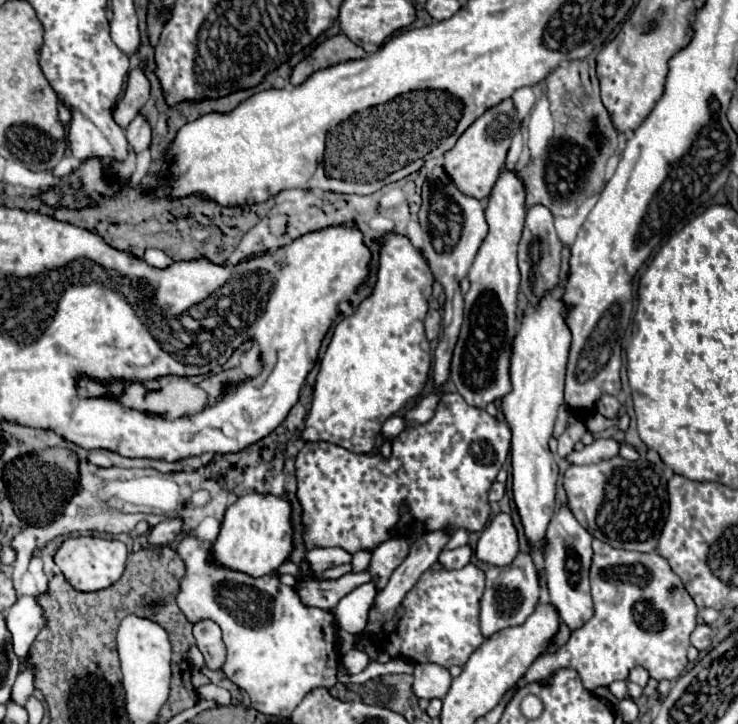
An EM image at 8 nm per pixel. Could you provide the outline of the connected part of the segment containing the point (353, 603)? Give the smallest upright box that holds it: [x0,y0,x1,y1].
[335,577,379,633]

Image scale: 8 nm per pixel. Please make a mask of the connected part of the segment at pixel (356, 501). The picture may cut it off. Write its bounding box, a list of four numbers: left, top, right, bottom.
[297,393,511,553]

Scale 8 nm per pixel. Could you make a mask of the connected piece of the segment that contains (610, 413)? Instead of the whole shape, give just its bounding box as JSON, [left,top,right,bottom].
[595,393,619,417]

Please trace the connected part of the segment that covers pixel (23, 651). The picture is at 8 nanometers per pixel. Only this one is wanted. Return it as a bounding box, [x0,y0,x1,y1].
[7,595,45,659]

